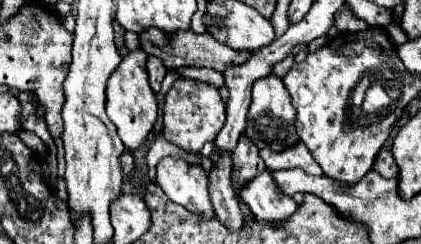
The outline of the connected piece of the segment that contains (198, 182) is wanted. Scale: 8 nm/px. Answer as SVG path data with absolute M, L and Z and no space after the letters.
M163 157L157 163L155 183L173 203L185 207L187 211L199 213L205 219L215 217L207 193L207 171L201 165L191 165L175 157Z

